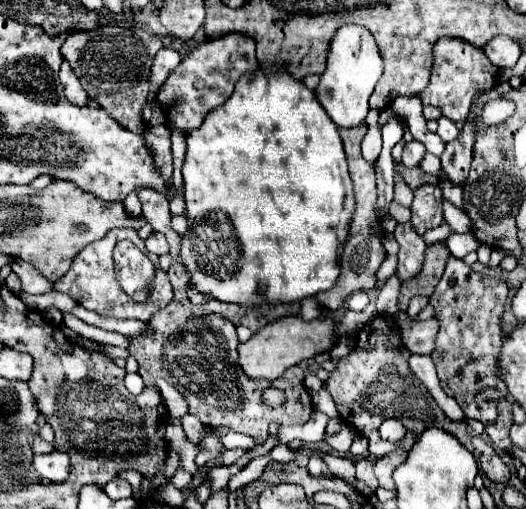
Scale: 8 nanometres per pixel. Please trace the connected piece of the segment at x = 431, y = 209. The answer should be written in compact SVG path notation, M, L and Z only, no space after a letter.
M423 185L415 191L415 199L411 205L411 225L419 235L443 223L441 199L443 191L437 185Z

